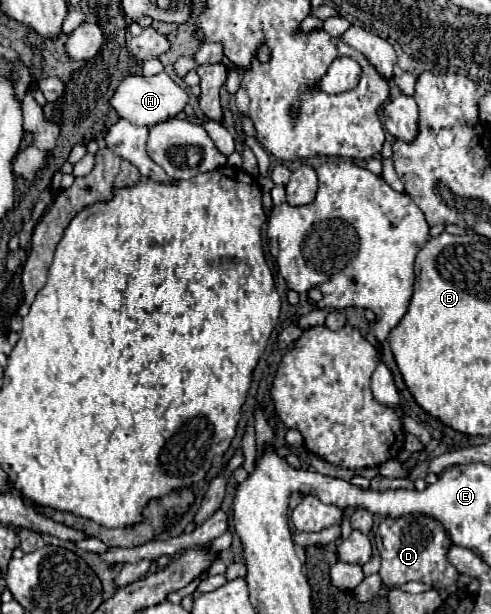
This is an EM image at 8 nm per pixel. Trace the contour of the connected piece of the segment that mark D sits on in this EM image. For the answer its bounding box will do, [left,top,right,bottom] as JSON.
[379,515,459,587]

